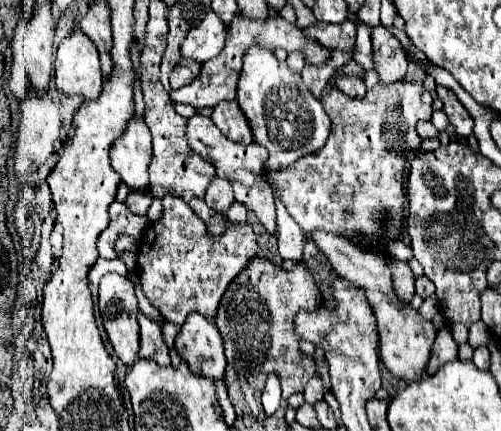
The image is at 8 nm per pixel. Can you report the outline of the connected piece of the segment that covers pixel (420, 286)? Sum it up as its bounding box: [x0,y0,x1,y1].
[415,275,435,299]

